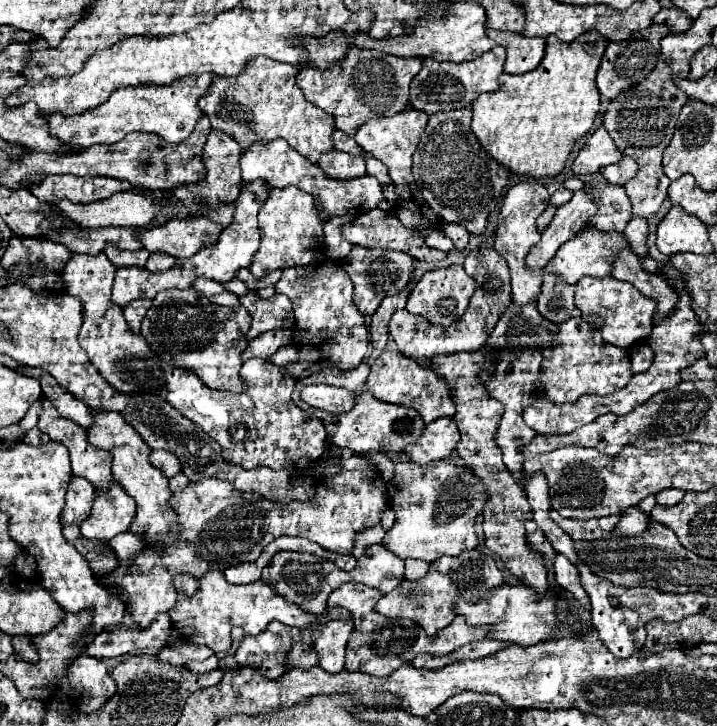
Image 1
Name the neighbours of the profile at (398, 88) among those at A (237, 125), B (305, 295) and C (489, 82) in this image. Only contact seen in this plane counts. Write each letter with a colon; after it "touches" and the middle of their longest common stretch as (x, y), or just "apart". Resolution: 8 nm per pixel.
A: touches (312, 102)
B: apart
C: touches (413, 78)

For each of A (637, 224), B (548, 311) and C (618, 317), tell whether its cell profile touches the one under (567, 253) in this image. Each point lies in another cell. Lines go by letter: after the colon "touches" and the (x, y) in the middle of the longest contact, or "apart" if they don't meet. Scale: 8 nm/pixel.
A: touches (629, 241)
B: touches (561, 275)
C: touches (592, 276)

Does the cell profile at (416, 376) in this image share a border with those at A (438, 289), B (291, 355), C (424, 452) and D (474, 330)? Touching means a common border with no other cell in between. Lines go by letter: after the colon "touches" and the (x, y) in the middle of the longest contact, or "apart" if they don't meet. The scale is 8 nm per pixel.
A: apart
B: apart
C: touches (439, 418)
D: touches (410, 358)

